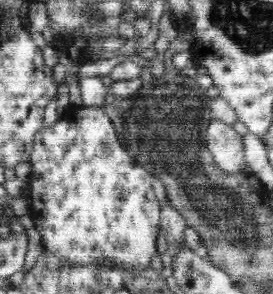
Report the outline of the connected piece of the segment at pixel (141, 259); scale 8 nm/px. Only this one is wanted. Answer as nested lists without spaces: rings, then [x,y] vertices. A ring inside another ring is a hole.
[[[80,107],[76,115],[72,118],[58,120],[52,127],[40,128],[34,136],[34,150],[32,150],[32,155],[28,162],[32,170],[29,180],[30,194],[28,195],[33,202],[30,215],[33,217],[34,227],[41,236],[41,244],[49,254],[53,254],[56,258],[61,258],[65,262],[71,262],[71,264],[102,264],[104,260],[111,260],[111,262],[117,264],[120,268],[129,270],[132,275],[141,275],[143,270],[151,268],[150,260],[157,255],[156,238],[158,238],[158,230],[160,230],[161,212],[161,204],[158,202],[153,189],[155,177],[142,166],[138,165],[122,147],[111,118],[106,115],[106,112],[102,108]]]

